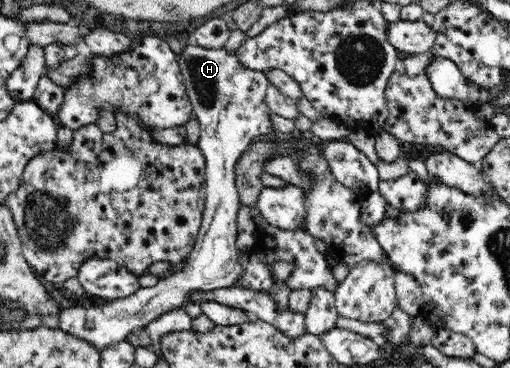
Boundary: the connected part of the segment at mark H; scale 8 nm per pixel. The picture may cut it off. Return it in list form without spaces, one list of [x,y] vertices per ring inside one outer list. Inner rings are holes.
[[[191,41],[184,46],[183,54],[177,57],[193,113],[200,122],[196,144],[204,155],[206,194],[202,225],[194,249],[185,259],[185,266],[179,271],[170,272],[168,278],[158,281],[154,287],[141,287],[130,297],[104,305],[63,309],[58,327],[100,345],[100,350],[124,341],[133,329],[146,327],[158,314],[183,307],[188,303],[189,293],[238,287],[246,271],[236,247],[236,223],[241,205],[236,184],[236,164],[257,137],[274,135],[277,131],[270,116],[272,111],[265,102],[271,83],[263,73],[246,69],[236,54],[228,54],[224,48],[202,49]]]

